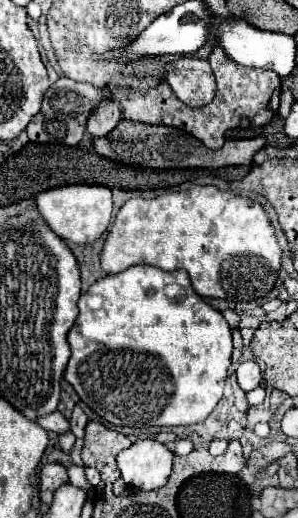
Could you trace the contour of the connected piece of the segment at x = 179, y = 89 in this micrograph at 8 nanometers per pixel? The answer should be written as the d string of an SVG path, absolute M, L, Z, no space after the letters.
M195 57L169 63L165 67L163 81L167 81L175 95L191 107L203 107L211 103L217 91L211 65L205 59Z

